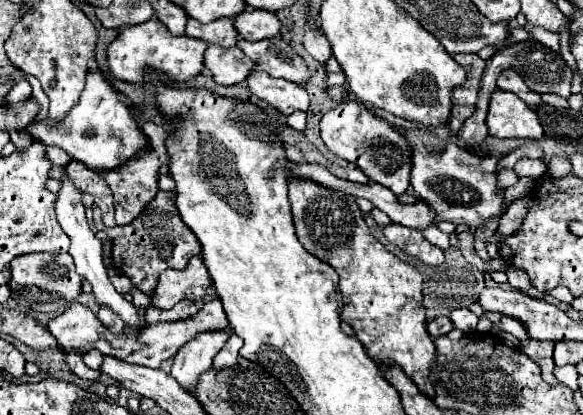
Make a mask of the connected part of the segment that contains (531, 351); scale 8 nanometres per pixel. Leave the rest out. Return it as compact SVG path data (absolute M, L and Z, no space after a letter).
M524 340L520 344L520 350L524 354L528 354L542 370L542 378L548 384L558 384L558 380L554 378L552 370L554 370L554 360L552 360L552 352L554 352L554 344L556 342L548 342L548 340Z

